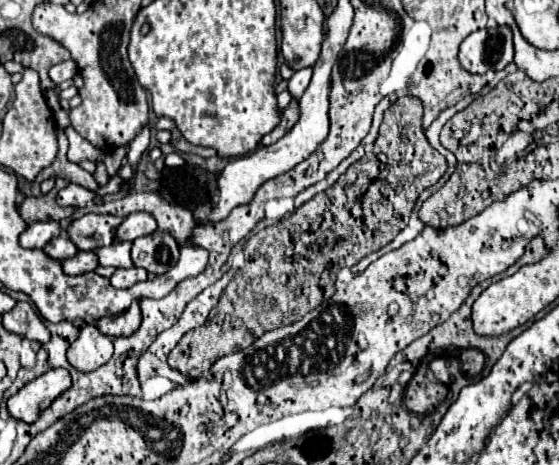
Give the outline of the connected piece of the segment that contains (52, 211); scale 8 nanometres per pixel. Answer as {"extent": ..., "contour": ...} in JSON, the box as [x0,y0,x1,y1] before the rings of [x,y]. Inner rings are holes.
{"extent":[18,178,74,224],"contour":[[[57,178],[55,187],[48,194],[28,196],[18,208],[18,212],[26,220],[26,224],[34,224],[34,222],[40,222],[40,220],[62,220],[62,218],[68,218],[74,212],[74,208],[58,206],[56,204],[56,194],[69,183],[65,179]]]}

